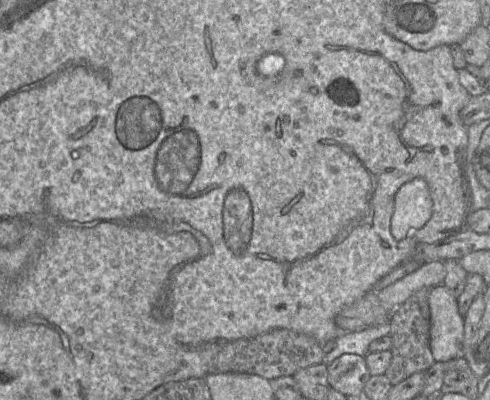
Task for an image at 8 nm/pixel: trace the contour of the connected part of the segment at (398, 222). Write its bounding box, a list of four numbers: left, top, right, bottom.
[391,177,433,240]

